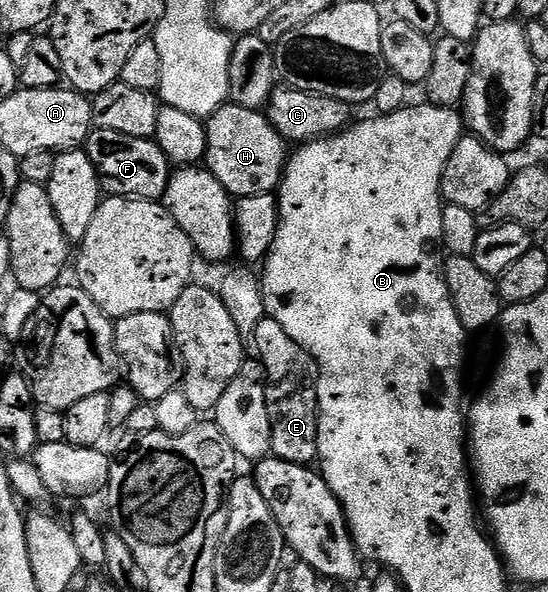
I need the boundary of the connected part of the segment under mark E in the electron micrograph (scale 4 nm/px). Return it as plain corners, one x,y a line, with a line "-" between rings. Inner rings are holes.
266,315
251,336
251,345
257,348
256,360
265,369
265,394
267,395
267,415
271,419
271,453
287,463
312,466
317,461
319,451
319,391
317,390
317,360
312,357
275,319

